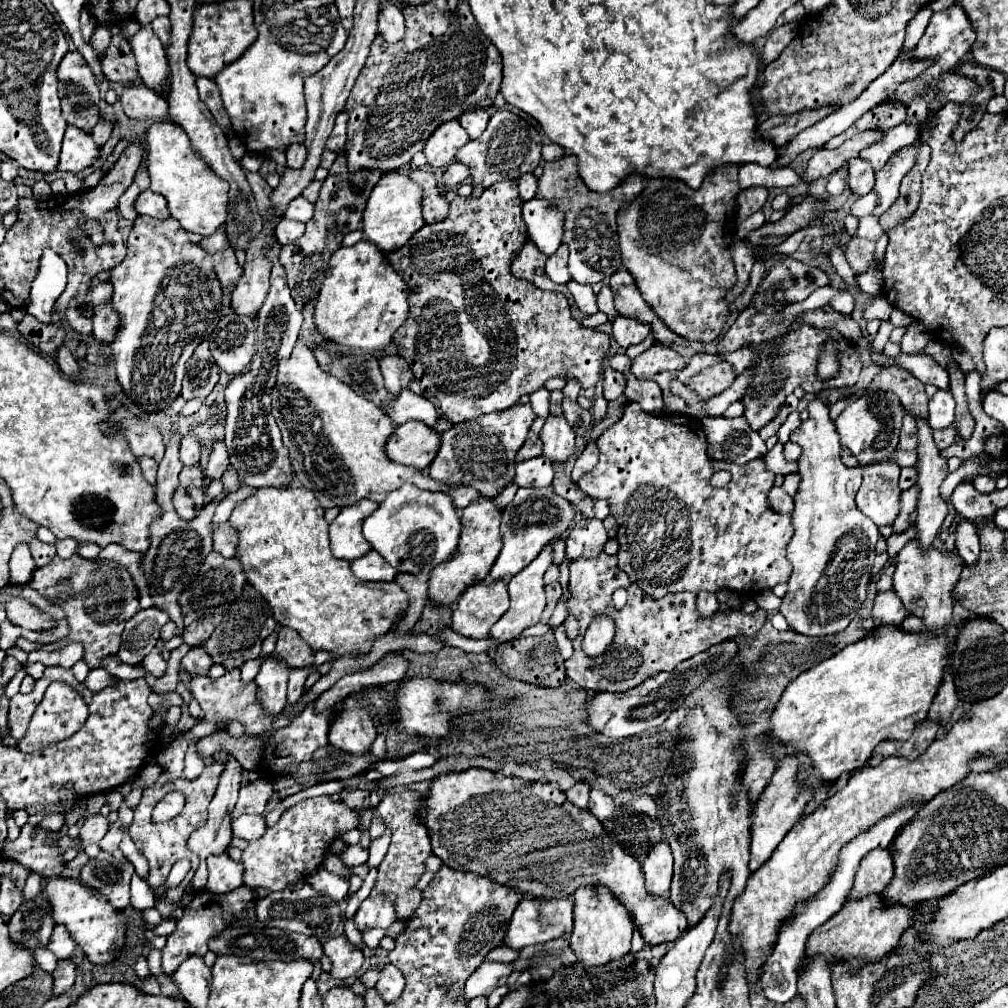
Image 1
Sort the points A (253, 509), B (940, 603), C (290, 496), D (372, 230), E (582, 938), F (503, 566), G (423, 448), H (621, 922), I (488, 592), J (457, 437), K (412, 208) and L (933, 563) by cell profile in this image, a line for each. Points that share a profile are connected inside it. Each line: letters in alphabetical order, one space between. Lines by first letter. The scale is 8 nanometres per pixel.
A C
B L
D K
E H
F
G
I
J

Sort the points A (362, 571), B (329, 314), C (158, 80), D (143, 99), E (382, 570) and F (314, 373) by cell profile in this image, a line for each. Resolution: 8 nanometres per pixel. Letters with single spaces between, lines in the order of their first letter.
A E
B
C
D
F

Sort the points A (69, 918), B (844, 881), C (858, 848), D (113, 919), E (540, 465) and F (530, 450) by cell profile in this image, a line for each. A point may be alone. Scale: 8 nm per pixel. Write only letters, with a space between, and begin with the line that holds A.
A D
B C
E
F

